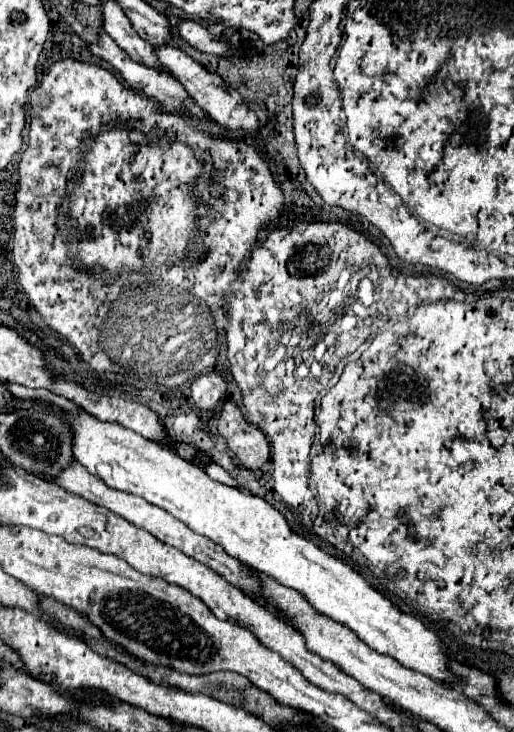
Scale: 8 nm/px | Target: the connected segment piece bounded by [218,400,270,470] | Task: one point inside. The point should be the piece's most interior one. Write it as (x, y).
(248, 444)

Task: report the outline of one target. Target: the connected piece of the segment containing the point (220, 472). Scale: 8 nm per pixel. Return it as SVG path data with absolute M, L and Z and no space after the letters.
M211 463L209 465L204 464L196 464L198 467L202 468L210 478L213 480L219 481L225 485L235 487L240 489L238 482L230 476L228 472L226 472L221 466L216 463Z

